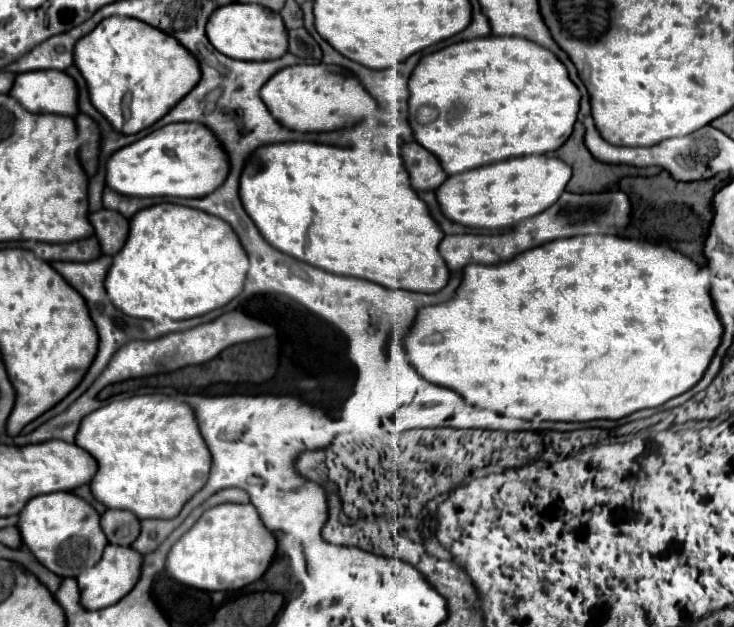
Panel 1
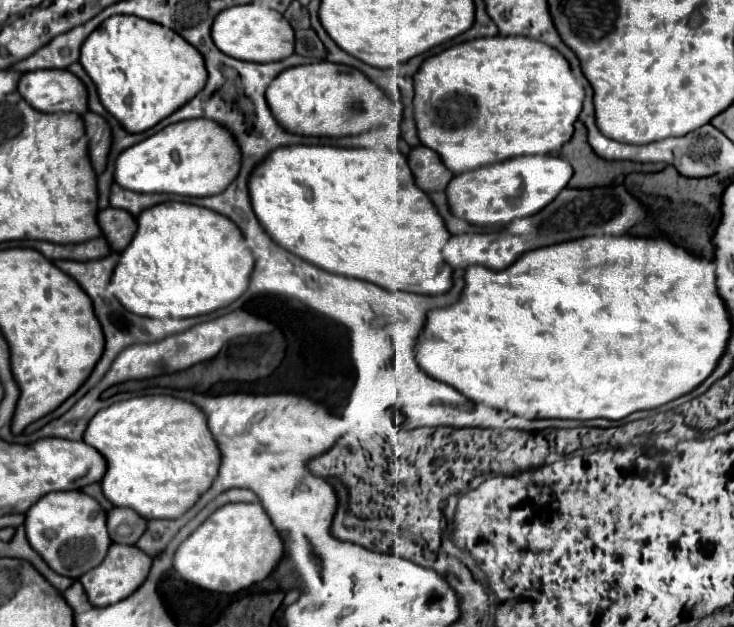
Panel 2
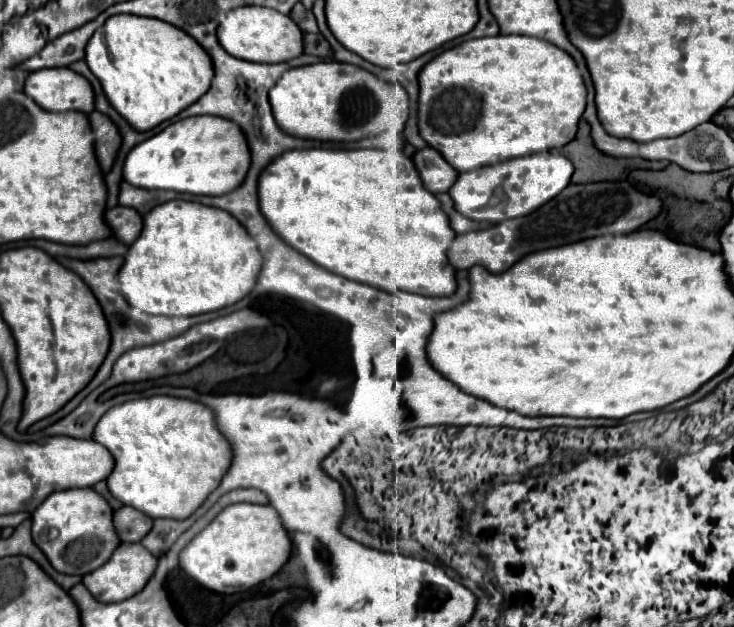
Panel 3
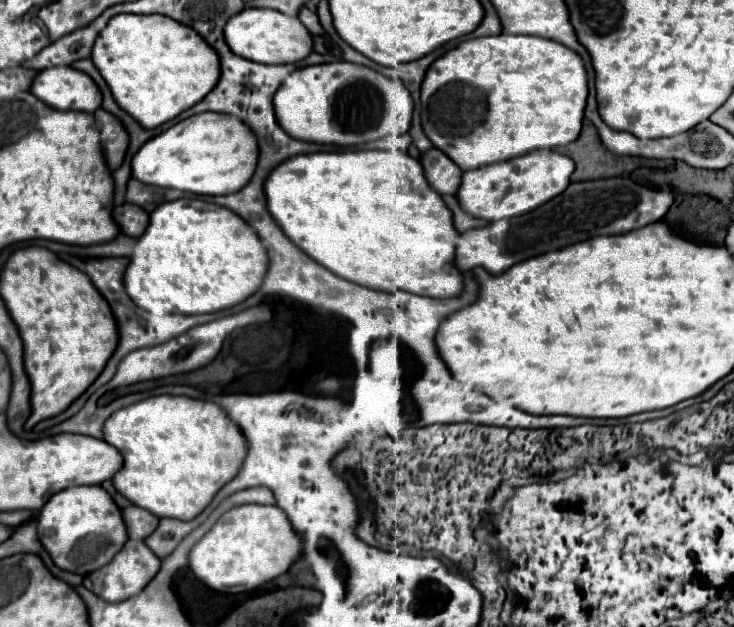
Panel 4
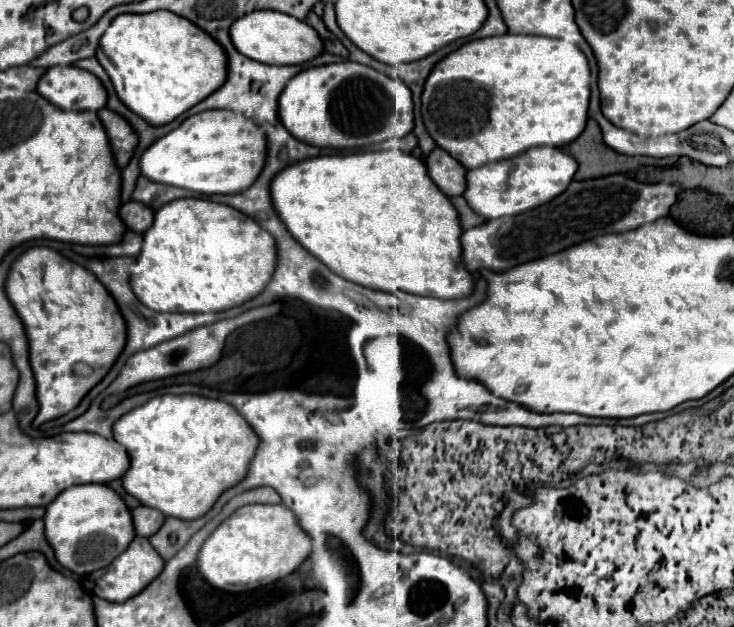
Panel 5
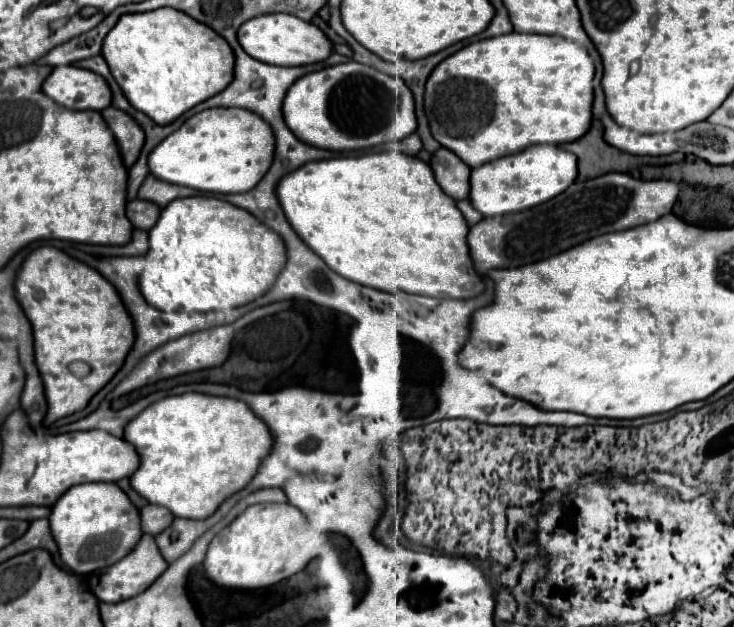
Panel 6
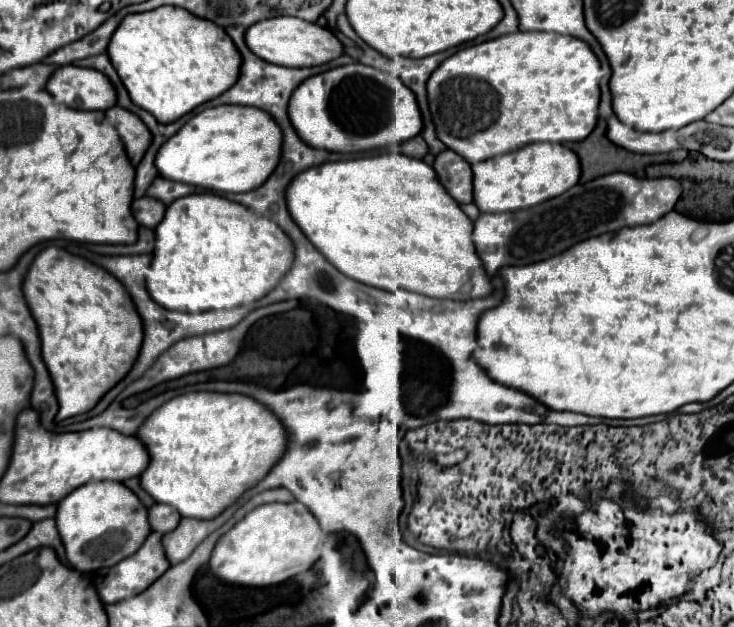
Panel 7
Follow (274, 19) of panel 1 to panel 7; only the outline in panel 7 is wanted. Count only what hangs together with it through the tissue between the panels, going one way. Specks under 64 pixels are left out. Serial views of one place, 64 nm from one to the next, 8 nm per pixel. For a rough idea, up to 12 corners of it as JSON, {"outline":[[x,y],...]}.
{"outline":[[294,16],[246,30],[258,58],[292,68],[342,54],[330,30]]}

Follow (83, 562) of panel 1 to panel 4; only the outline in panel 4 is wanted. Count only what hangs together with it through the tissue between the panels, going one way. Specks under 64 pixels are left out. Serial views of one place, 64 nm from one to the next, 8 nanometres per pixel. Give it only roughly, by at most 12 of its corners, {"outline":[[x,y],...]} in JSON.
{"outline":[[100,486],[56,492],[38,540],[60,570],[90,574],[128,540]]}

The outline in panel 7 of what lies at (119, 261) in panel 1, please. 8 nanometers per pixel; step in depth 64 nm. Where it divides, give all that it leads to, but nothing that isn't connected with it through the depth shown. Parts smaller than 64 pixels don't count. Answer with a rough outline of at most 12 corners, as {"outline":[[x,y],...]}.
{"outline":[[216,194],[174,200],[146,274],[166,310],[252,304],[288,236]]}

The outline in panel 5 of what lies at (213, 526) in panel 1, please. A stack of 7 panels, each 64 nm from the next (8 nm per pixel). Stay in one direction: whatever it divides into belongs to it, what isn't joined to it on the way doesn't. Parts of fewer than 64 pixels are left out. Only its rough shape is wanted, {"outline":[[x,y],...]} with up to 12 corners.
{"outline":[[248,504],[202,544],[198,572],[246,592],[292,574],[312,538],[282,504]]}

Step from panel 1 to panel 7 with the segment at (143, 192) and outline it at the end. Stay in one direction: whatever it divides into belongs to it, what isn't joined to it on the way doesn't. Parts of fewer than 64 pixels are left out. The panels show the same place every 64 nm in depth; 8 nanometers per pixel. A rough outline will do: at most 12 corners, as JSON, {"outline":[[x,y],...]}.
{"outline":[[258,108],[192,116],[154,160],[162,178],[258,188],[280,128]]}

